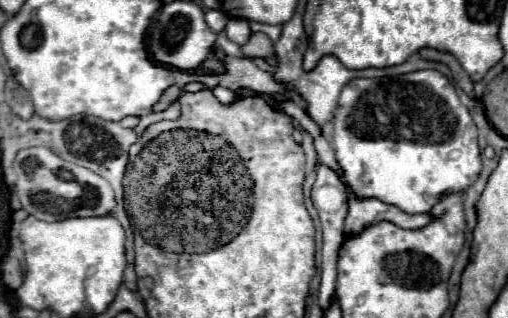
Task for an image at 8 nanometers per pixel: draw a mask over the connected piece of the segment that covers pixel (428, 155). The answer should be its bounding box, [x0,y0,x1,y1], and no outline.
[333,70,481,214]

